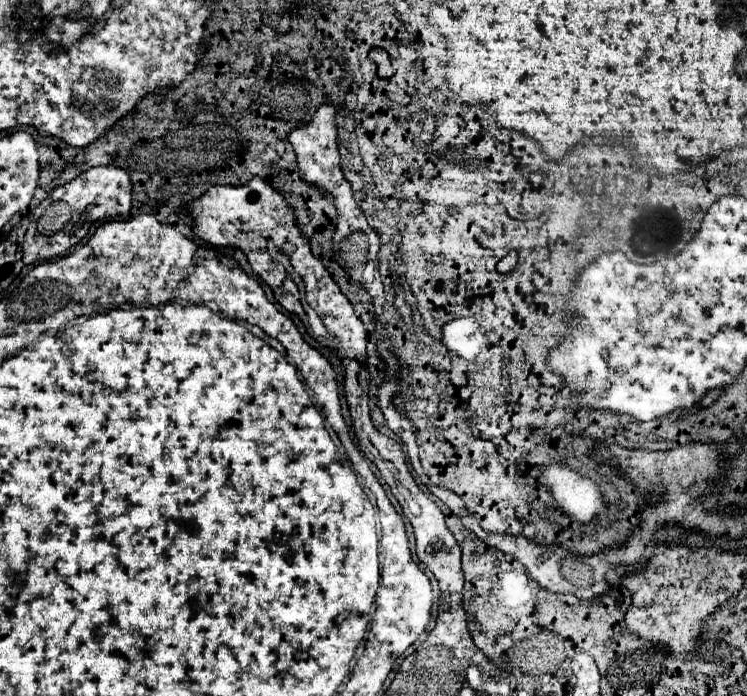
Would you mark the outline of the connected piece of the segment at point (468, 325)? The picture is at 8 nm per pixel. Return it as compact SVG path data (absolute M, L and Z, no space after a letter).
M463 317L443 327L443 343L449 351L473 363L479 351L489 343L489 339L477 319Z

